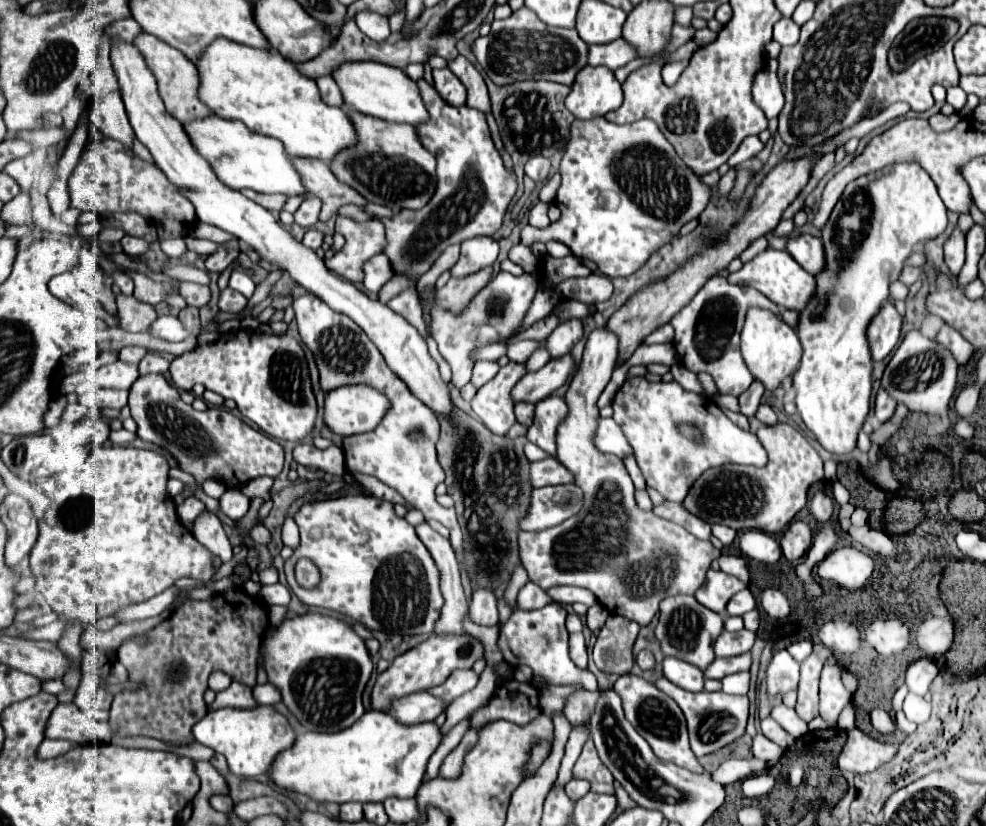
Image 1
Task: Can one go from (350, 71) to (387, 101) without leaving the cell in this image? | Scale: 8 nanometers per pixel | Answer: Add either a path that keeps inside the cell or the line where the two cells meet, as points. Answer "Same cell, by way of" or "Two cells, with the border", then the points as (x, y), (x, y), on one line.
Same cell, by way of (371, 86)

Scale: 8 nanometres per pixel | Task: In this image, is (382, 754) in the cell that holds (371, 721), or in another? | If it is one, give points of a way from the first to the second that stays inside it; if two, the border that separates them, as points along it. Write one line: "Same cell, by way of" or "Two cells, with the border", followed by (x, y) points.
Same cell, by way of (371, 740)

